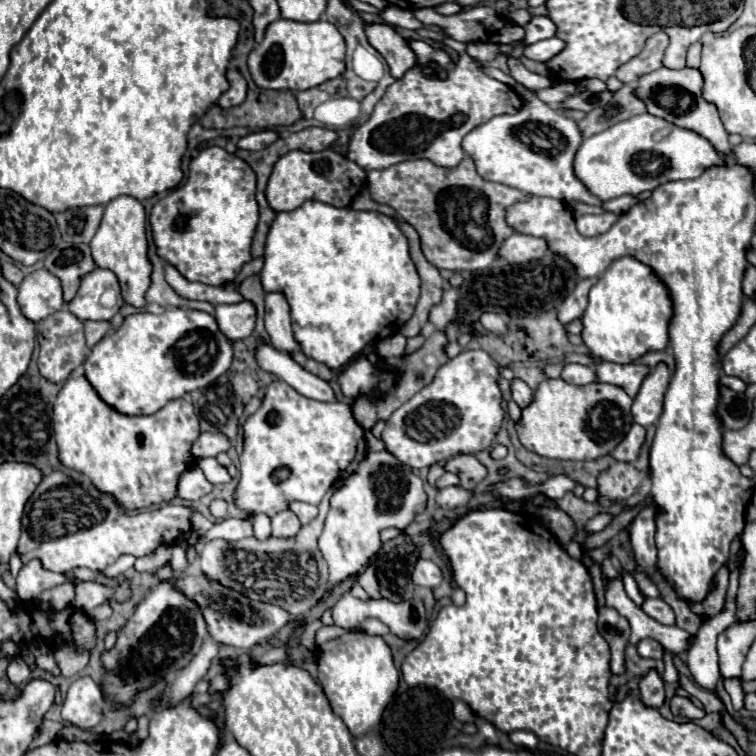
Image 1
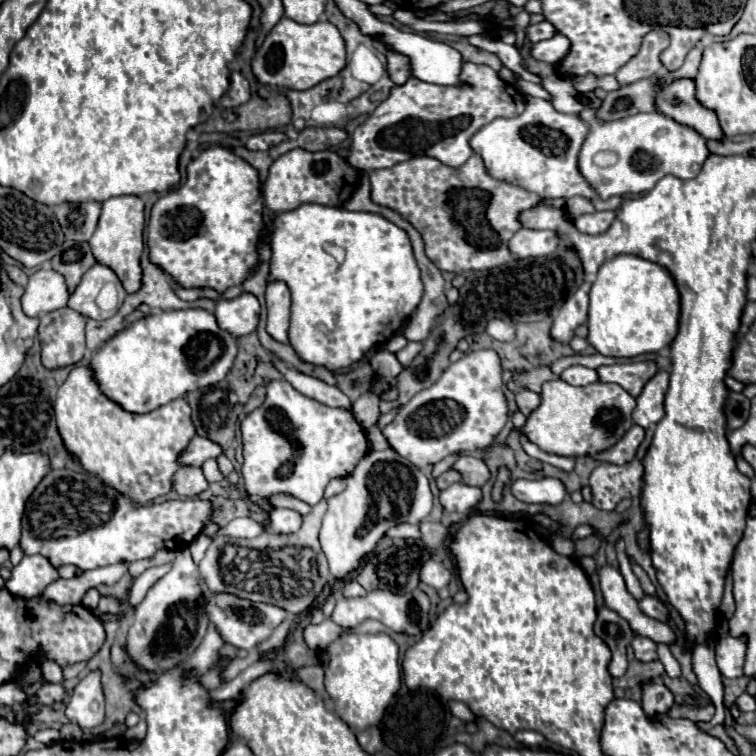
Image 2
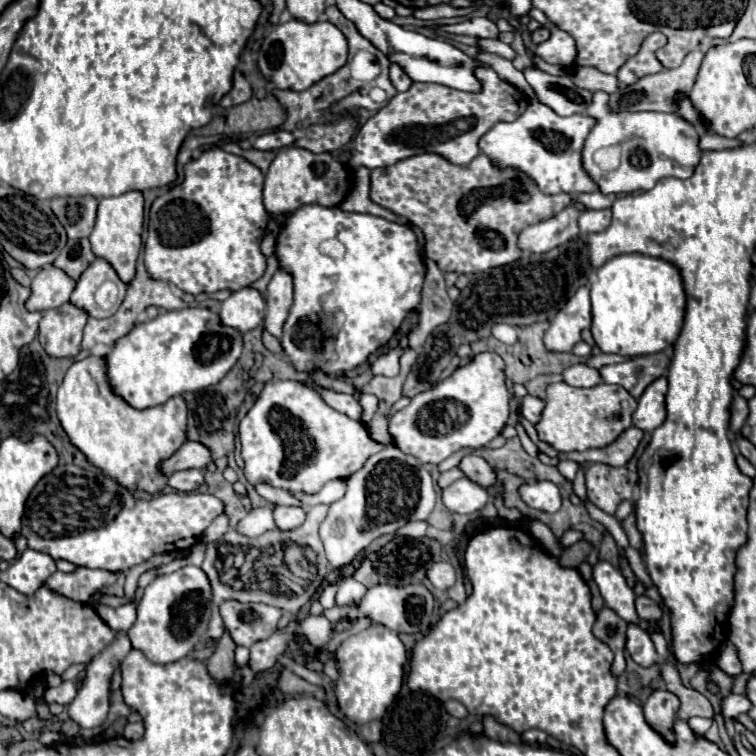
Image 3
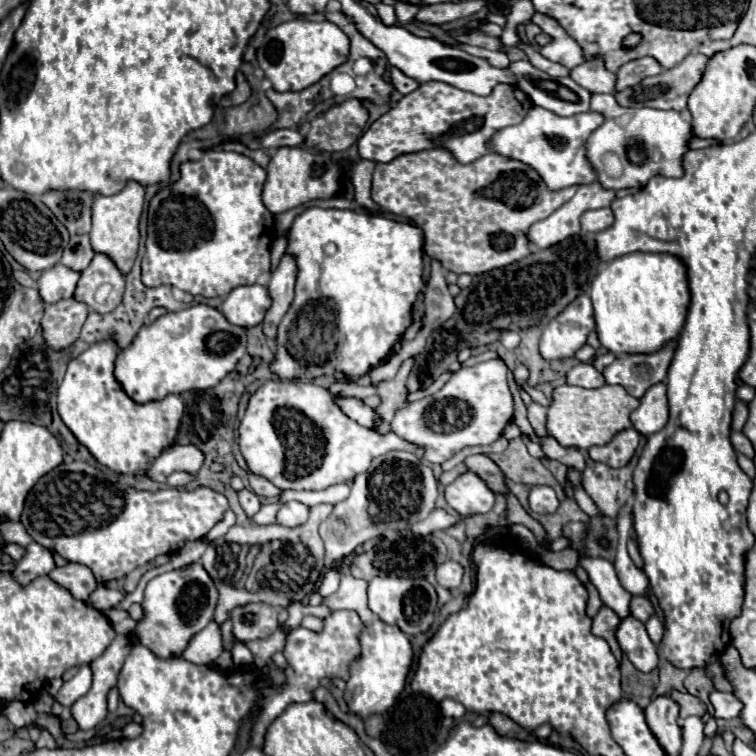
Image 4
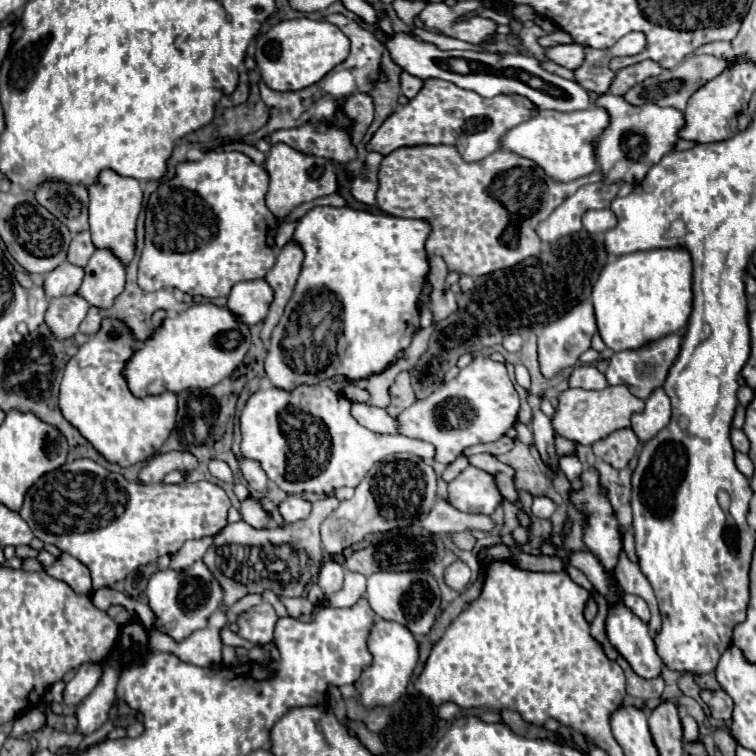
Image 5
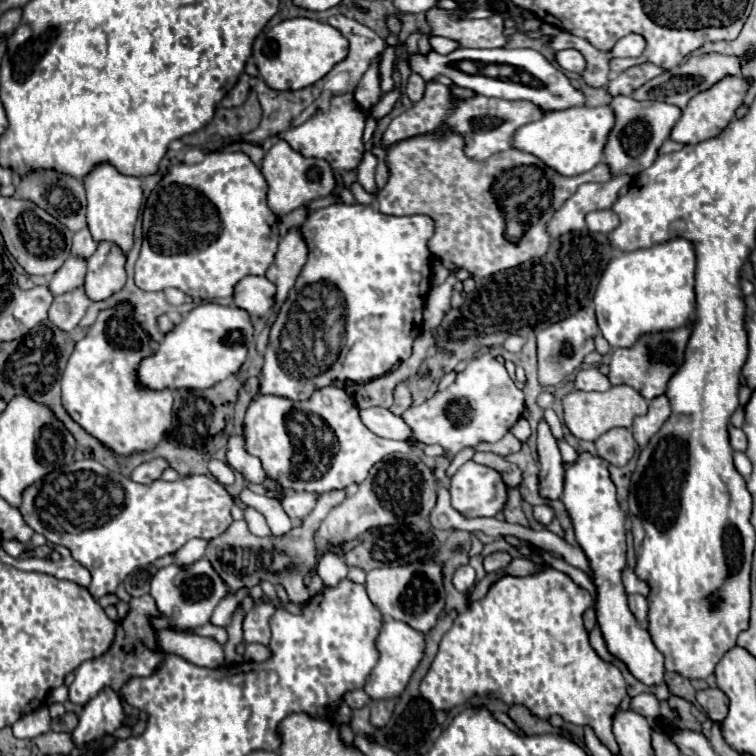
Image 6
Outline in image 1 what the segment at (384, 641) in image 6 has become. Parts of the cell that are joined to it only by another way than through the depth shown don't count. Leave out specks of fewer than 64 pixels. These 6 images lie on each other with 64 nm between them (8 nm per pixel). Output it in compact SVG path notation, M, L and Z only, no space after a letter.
M348 632L318 648L318 678L330 700L332 712L342 718L354 738L360 738L381 723L384 710L398 688L400 672L396 670L392 650L382 636Z

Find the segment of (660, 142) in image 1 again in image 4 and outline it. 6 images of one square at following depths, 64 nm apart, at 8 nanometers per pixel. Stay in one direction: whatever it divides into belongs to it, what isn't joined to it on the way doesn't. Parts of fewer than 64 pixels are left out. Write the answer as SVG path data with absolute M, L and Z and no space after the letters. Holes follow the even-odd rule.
M594 94L592 96L592 110L600 112L606 120L604 124L588 138L588 160L598 172L598 182L604 188L642 188L652 176L664 174L678 178L682 176L682 156L688 150L688 140L692 138L692 126L688 118L680 112L672 110L658 110L658 108L624 108L616 104L612 94ZM604 154L614 154L620 158L624 172L620 178L610 178L604 172Z

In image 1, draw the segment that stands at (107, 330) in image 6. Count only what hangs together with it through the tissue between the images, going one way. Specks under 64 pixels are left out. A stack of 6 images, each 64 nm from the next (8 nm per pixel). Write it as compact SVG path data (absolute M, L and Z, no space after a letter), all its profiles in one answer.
M78 374L68 378L58 392L58 398L54 402L54 432L60 450L60 462L64 466L86 474L100 492L112 494L122 508L138 510L152 504L170 502L176 496L178 476L196 464L190 456L190 448L200 434L200 424L188 398L172 400L164 408L148 416L124 416L112 406L104 404L86 376Z

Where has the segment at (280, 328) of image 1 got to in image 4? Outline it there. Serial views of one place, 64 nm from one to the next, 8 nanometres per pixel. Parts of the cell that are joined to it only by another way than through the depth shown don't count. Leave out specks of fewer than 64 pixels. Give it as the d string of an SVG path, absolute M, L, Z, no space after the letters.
M284 254L268 282L272 306L268 308L266 318L262 322L266 338L276 336L276 328L278 328L282 316L286 314L286 310L290 308L290 302L294 298L294 282L296 282L296 260L292 260L292 256L288 256L288 254Z

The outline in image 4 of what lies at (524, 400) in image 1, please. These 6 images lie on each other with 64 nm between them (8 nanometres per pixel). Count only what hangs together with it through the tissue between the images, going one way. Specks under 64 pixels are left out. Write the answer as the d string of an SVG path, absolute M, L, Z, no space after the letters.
M530 404L528 406L528 420L534 428L534 434L538 438L546 438L548 430L546 430L546 408L542 408L540 404Z

